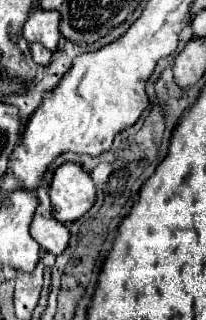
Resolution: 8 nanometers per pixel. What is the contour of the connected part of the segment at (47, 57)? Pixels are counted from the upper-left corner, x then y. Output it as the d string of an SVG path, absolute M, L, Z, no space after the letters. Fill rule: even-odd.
M31 44L31 54L33 54L33 60L39 66L49 66L51 64L51 52L43 44Z

